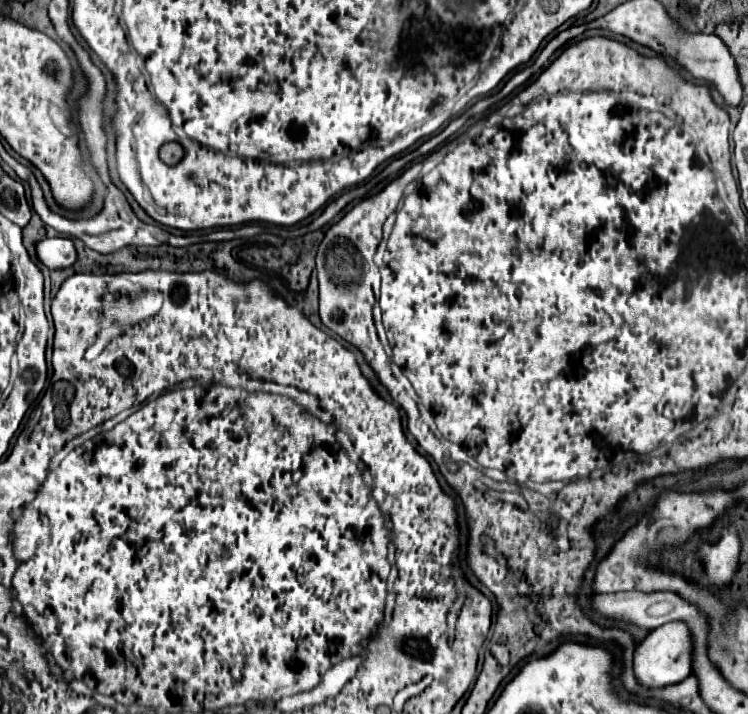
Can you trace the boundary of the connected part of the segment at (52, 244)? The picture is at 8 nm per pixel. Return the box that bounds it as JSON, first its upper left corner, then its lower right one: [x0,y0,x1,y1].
[37,237,77,269]

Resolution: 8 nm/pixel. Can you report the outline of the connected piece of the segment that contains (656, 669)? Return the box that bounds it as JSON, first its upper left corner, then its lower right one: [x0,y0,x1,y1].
[633,621,693,687]

